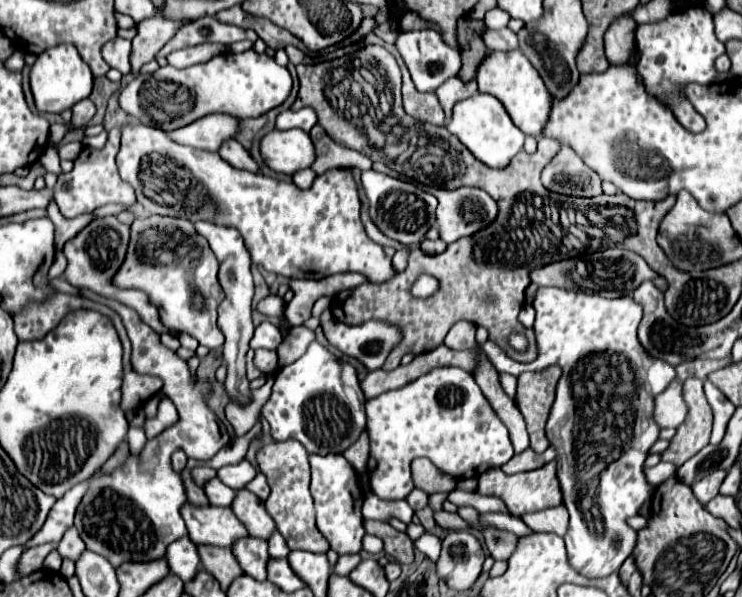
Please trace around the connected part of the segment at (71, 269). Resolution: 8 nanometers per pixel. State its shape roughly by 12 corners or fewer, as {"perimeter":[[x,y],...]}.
{"perimeter":[[93,220],[63,252],[65,280],[123,302],[157,334],[171,332],[141,290],[113,284],[131,228]]}

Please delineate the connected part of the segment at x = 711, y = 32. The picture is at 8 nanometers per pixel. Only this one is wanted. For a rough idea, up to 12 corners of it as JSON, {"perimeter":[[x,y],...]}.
{"perimeter":[[703,8],[637,26],[637,76],[693,134],[687,84],[713,84],[725,54]]}

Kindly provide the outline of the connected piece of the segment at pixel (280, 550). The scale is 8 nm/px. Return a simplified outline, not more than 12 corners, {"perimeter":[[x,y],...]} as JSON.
{"perimeter":[[277,532],[269,538],[271,558],[287,558],[289,548]]}

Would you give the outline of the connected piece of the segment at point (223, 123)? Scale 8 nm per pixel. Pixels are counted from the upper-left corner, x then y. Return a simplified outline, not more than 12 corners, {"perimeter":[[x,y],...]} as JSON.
{"perimeter":[[209,114],[169,132],[177,144],[217,152],[237,138],[241,120]]}

